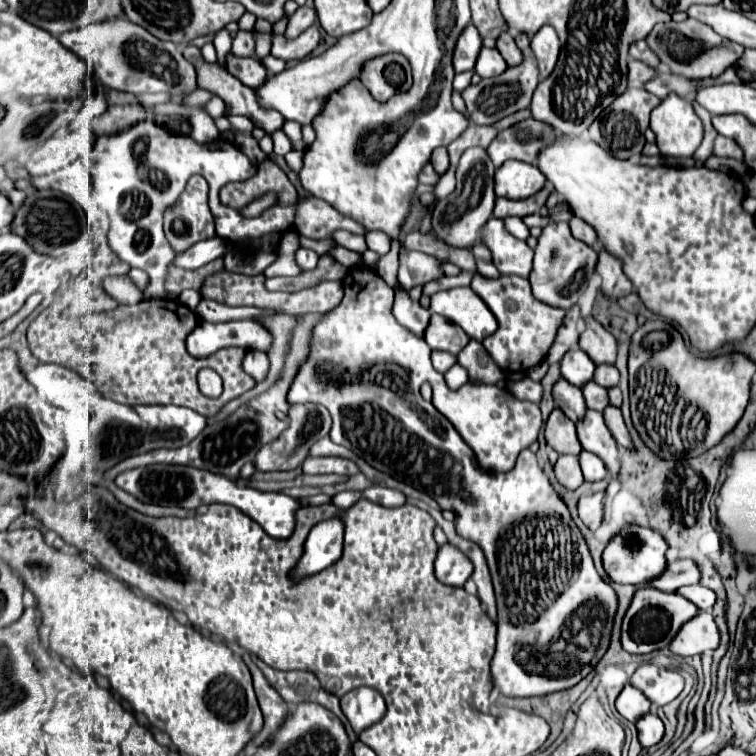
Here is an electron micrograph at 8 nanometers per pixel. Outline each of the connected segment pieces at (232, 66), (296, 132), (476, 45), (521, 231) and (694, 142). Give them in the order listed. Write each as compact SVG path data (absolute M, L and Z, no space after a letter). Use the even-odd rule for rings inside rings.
M231 52L225 56L225 68L249 88L261 86L261 82L265 82L265 78L269 76L265 66L261 64L261 60L257 60L257 58L241 58L241 56L235 56Z
M287 120L285 126L283 126L283 132L293 140L295 150L305 150L305 144L303 144L303 140L301 140L301 126L299 126L297 122Z
M469 24L461 36L457 38L455 50L453 50L453 68L455 72L467 72L473 70L473 62L477 60L477 54L481 50L481 36L477 34L477 28Z
M505 218L503 222L505 222L505 230L507 230L509 234L513 234L513 236L519 238L519 240L527 240L529 228L523 224L523 220L519 220L519 218Z
M669 94L657 108L653 108L651 130L657 136L661 154L669 156L687 158L703 140L703 126L693 104L677 94Z

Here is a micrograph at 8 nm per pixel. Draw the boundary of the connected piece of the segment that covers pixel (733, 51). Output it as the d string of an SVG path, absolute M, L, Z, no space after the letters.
M687 18L683 22L669 22L669 24L657 24L645 38L647 46L657 54L661 64L665 64L673 74L685 76L685 78L707 78L717 76L725 68L729 68L737 58L743 54L743 46L729 42L727 38L721 38L717 32L713 32L711 26Z

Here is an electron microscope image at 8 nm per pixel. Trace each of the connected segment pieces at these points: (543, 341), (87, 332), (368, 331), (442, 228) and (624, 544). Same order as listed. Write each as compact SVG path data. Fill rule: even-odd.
M477 272L477 274L473 274L471 290L481 296L481 300L489 306L489 310L495 314L495 318L499 322L499 330L495 330L491 336L487 336L483 340L483 346L491 354L491 358L497 362L497 366L501 366L501 370L527 372L529 368L533 368L535 364L545 360L545 356L555 340L555 332L563 322L565 310L539 302L531 294L529 280L521 278L521 276L485 278Z
M151 298L133 306L117 306L107 312L85 314L71 320L63 316L63 310L67 308L65 302L57 300L27 328L29 348L35 358L62 358L62 365L69 368L65 370L65 392L67 382L89 380L89 384L85 384L87 390L83 390L87 392L85 398L89 398L91 390L97 390L103 398L113 398L119 404L177 404L201 412L203 416L215 416L229 400L241 396L257 384L241 366L247 348L225 348L205 358L191 356L185 350L185 340L199 320L187 306L177 304L179 302L175 300ZM171 308L179 308L179 318ZM201 368L213 368L223 378L223 394L219 398L207 398L199 392L197 372Z
M363 268L351 270L349 276L343 278L343 286L345 296L339 308L327 312L323 320L315 326L311 356L299 368L287 400L291 404L317 402L327 406L333 416L331 440L335 444L347 446L357 456L365 458L373 468L387 472L389 476L411 484L421 492L427 492L441 506L441 510L453 510L457 534L465 540L475 542L483 550L497 598L497 650L491 660L493 688L497 688L503 696L529 698L575 686L595 668L595 664L609 648L617 596L613 588L605 584L597 574L589 548L579 528L573 524L567 506L549 484L543 468L537 464L537 458L531 450L523 450L517 458L515 468L505 474L483 472L477 466L471 448L463 442L453 424L443 414L439 414L431 402L423 400L419 394L411 394L411 384L423 384L427 378L431 366L431 348L423 338L415 336L393 318L393 288L387 286L383 278L377 278L375 272ZM533 516L559 518L569 528L571 536L543 538L543 544L537 546L533 532L529 534L527 528L519 528L523 520L529 520ZM573 620L587 620L589 640L585 650L567 648L569 644L565 638L565 628L569 628Z
M473 146L463 152L459 166L455 170L455 180L457 180L455 192L447 196L447 200L435 204L433 208L433 230L443 242L457 248L467 248L475 244L475 240L479 238L479 230L491 218L493 212L493 202L495 202L493 174L495 174L495 166L485 148Z
M633 526L629 532L617 534L609 540L603 550L603 568L607 576L617 584L645 584L647 578L657 578L657 574L665 570L665 550L667 542L659 532L643 526Z

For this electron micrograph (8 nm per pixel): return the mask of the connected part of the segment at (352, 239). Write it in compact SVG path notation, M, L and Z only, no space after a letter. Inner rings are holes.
M335 230L335 232L333 232L333 240L335 240L337 245L359 252L360 254L363 254L367 250L365 238L352 234L347 230Z

